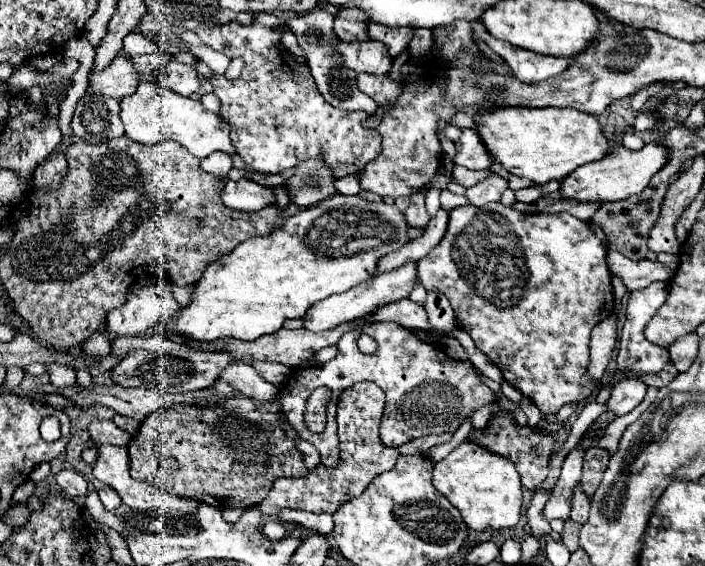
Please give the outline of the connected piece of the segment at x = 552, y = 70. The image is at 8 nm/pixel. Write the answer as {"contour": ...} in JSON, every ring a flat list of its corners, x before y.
{"contour":[[481,19,471,21,473,35,481,37,499,57,507,61,507,65,513,69,513,75,523,83,539,83,549,77,559,75,567,65,575,61,575,57,563,59,563,57,545,57,539,53,529,53,527,49,517,49,515,45,509,45,505,41,497,41,491,37,491,33,485,29]]}

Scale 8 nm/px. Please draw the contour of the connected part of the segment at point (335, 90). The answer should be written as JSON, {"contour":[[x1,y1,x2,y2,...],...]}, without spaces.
{"contour":[[315,9,315,11,303,13,303,15,291,17,287,21,287,27,297,35,301,49,307,53,309,71,317,83,317,89,327,99,327,103,331,103,333,107,343,109,343,111,365,111,365,113,377,111,377,103,369,95,365,95,357,89,357,73,349,67,341,65,341,61,337,61,337,57,333,57,333,53,329,53,329,45,333,45,333,41,337,37,333,33,333,13,329,13,325,9]]}

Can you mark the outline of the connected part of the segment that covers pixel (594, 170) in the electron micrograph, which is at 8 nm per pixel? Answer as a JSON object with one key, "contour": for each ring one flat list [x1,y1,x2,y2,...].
{"contour":[[647,143,639,151,629,151,623,145,613,147,609,151,609,157,605,161,595,161,593,165,581,165,577,167,577,173,571,173,561,181,559,195,561,199,573,199,579,203,611,203,611,201,621,201,627,199,635,193,641,193,653,173,657,173,667,161,667,151,659,143]]}

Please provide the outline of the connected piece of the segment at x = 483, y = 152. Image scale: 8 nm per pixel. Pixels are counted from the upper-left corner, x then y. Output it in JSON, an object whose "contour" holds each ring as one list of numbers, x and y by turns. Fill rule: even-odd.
{"contour":[[463,129,463,135,455,143,455,147,457,147,457,155,453,161,467,167,467,169,477,169,477,171,489,169,493,163,491,153,483,145,479,133,473,129]]}

